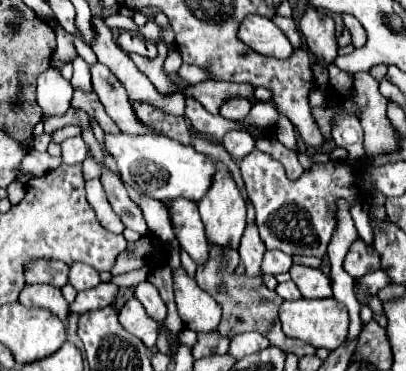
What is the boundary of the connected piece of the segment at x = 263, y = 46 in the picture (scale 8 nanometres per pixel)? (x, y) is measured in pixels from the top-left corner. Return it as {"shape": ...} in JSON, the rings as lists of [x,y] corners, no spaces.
{"shape":[[[247,16],[239,28],[239,38],[263,56],[287,60],[293,54],[293,46],[287,36],[273,24],[273,20],[263,16]]]}

